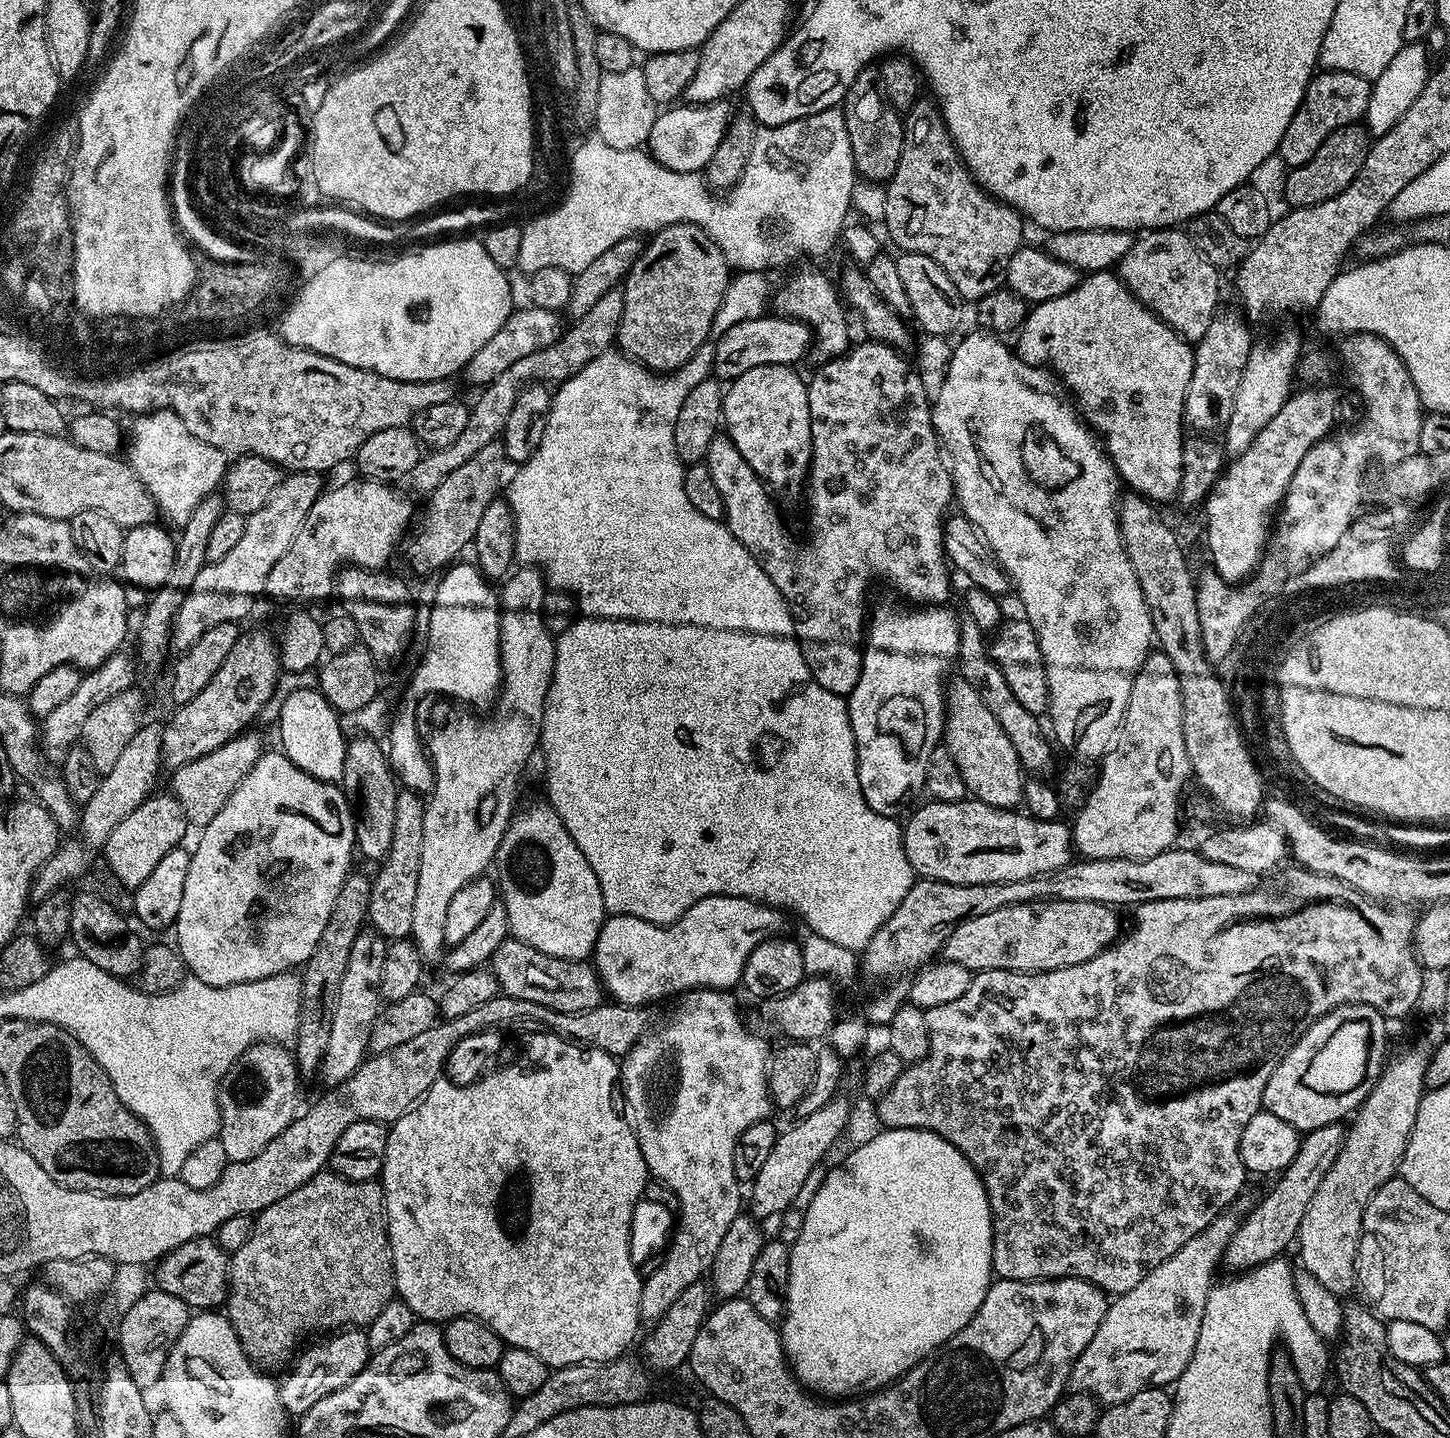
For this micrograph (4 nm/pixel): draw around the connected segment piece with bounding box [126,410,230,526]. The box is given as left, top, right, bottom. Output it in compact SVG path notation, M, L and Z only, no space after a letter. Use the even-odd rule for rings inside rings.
M161 410L141 415L137 420L140 421L132 428L132 445L127 445L126 459L154 498L157 509L169 520L167 523L182 526L194 514L194 506L221 487L229 457L194 438L178 414Z

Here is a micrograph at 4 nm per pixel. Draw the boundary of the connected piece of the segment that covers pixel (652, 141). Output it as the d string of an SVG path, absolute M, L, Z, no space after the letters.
M717 102L714 104L693 104L683 106L684 108L676 108L680 106L665 107L657 115L654 126L650 126L650 134L646 145L647 151L657 163L671 171L699 173L701 170L707 169L710 158L714 158L714 150L718 150L718 142L724 136L724 131L728 129L730 119L728 106L727 103Z

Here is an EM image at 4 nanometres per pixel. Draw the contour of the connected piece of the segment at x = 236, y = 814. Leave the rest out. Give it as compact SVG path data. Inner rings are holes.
M277 750L277 752L268 752L268 751L265 751L265 752L264 752L264 753L263 753L263 754L262 754L262 755L260 755L260 757L259 757L259 758L258 758L258 762L254 762L254 766L253 766L253 767L252 767L252 769L251 769L251 770L250 770L250 774L246 774L246 778L242 778L242 782L241 782L241 783L240 783L240 784L239 784L239 786L237 786L237 787L236 787L236 789L235 789L235 790L234 790L234 794L230 794L230 798L229 798L229 799L228 799L228 801L227 801L227 802L226 802L226 806L222 806L222 810L218 810L218 814L214 814L214 818L213 818L213 819L212 819L212 821L210 821L210 822L209 822L209 823L208 823L208 824L205 824L205 825L203 825L203 828L202 828L202 831L201 831L201 832L204 832L204 833L202 833L202 834L201 834L201 836L200 836L200 841L198 841L198 842L197 842L197 844L196 844L196 849L195 849L195 848L194 848L194 847L193 847L193 848L192 848L192 849L191 849L191 852L190 852L190 855L191 855L191 857L192 857L192 865L191 865L191 866L190 866L190 870L189 870L189 871L188 871L188 873L187 873L187 874L186 874L186 882L185 882L185 883L184 883L184 897L183 897L183 898L182 898L182 910L178 910L178 918L177 918L177 919L176 919L176 923L175 923L175 925L174 925L174 933L175 933L175 932L176 932L176 940L175 940L175 939L174 939L174 944L175 944L175 947L176 947L176 948L177 948L177 949L178 949L178 951L179 951L179 953L180 953L180 956L181 956L181 958L183 958L183 960L184 960L184 962L185 962L185 965L186 965L186 968L187 968L187 971L188 971L188 972L189 972L189 973L191 973L191 975L192 975L192 976L193 976L193 977L195 977L195 979L197 979L197 980L201 980L201 981L202 981L202 982L206 982L206 983L207 983L207 984L209 984L209 985L210 985L210 986L218 986L218 987L219 987L219 988L221 988L221 987L222 987L222 986L230 986L230 985L232 985L232 984L245 984L245 983L246 983L246 982L250 982L250 981L251 981L251 980L261 980L261 979L262 979L262 978L266 978L266 977L267 977L267 976L278 976L278 975L281 975L281 974L284 974L284 973L287 973L287 972L288 972L288 971L289 971L289 970L296 970L296 969L299 969L299 968L300 968L300 967L301 967L301 966L302 966L302 965L303 965L303 964L305 964L305 963L306 963L306 961L308 961L308 959L309 959L309 958L310 958L310 954L311 954L311 953L312 953L312 951L313 951L313 950L314 950L314 946L318 946L318 938L322 938L322 930L323 930L323 928L325 928L325 927L326 927L326 922L330 922L330 910L334 910L334 898L338 898L338 890L342 890L342 882L343 882L343 881L344 881L344 880L345 880L345 879L346 879L346 878L347 878L347 877L348 877L348 873L349 873L349 872L351 872L351 871L353 871L353 868L354 868L354 864L352 864L352 852L353 852L353 856L354 856L354 849L355 849L355 848L356 848L356 821L355 821L355 819L354 819L354 817L353 817L353 815L352 815L352 806L351 806L351 804L349 804L349 802L348 802L348 798L347 798L347 796L345 796L345 794L344 794L344 790L343 790L343 787L341 787L341 785L340 785L340 784L339 784L339 783L336 783L336 782L333 782L333 781L330 781L330 780L319 780L319 779L318 779L318 778L314 778L314 777L313 777L313 776L311 776L311 775L310 775L310 774L306 774L306 770L302 770L302 769L301 769L301 768L299 768L299 767L298 767L298 766L294 766L294 762L293 762L293 761L292 761L292 760L291 760L291 759L290 759L290 757L288 757L288 755L286 755L286 754L285 754L285 753L284 753L284 752L283 752L283 751L280 751L280 750Z

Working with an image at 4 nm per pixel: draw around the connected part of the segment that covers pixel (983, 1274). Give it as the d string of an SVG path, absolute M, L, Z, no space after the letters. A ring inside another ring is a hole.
M890 1128L880 1130L877 1136L860 1144L820 1184L820 1189L812 1196L808 1208L803 1209L804 1221L798 1242L790 1245L790 1278L788 1279L788 1301L778 1324L780 1345L784 1348L789 1365L796 1373L797 1380L809 1390L815 1390L824 1398L848 1398L861 1390L871 1387L879 1390L899 1380L904 1373L929 1352L941 1348L962 1326L974 1318L978 1306L988 1293L988 1285L993 1283L992 1270L992 1209L988 1206L988 1196L980 1175L972 1168L971 1162L963 1156L949 1140L935 1136L933 1132L923 1132L921 1128Z

